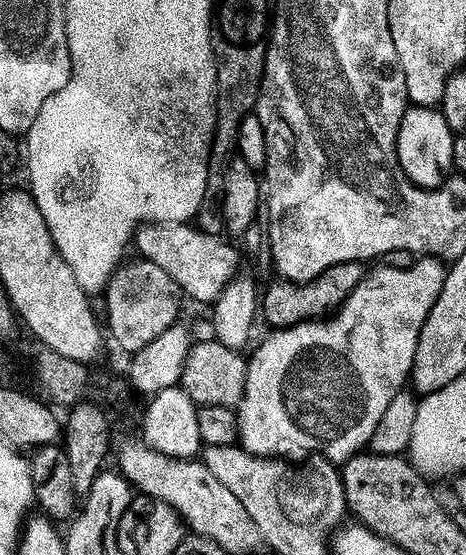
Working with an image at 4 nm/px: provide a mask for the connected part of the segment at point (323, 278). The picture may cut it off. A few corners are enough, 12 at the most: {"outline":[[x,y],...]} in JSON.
{"outline":[[330,265],[301,283],[274,279],[260,317],[274,329],[339,309],[368,272]]}

